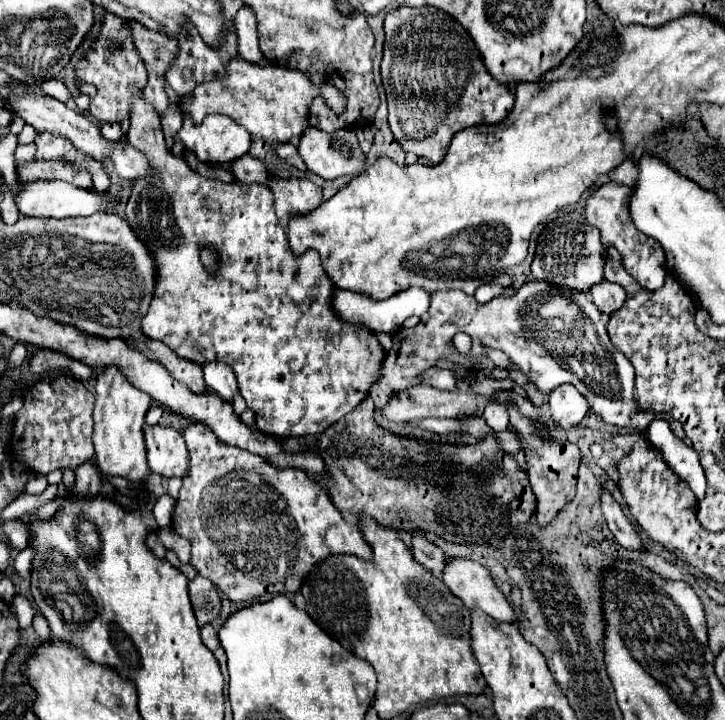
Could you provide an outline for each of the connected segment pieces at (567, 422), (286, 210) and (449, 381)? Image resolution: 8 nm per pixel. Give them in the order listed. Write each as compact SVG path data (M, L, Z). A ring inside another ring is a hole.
M561 385L549 393L551 423L561 431L567 431L581 423L587 415L589 405L573 385Z
M273 177L269 181L269 189L275 197L275 213L285 227L293 215L307 215L323 203L321 187L313 185L309 179Z
M429 369L421 375L421 379L423 379L423 383L427 383L431 387L439 387L439 389L453 389L455 387L455 377L447 369Z

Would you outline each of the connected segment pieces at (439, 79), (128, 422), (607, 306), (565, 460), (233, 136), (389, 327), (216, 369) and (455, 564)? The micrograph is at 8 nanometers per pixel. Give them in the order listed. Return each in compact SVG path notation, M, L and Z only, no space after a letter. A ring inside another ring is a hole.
M399 7L385 15L385 53L381 61L381 79L389 101L389 127L405 153L415 153L427 165L437 165L451 137L467 127L481 123L499 123L513 109L513 93L485 69L481 55L469 33L445 11L435 7Z
M107 367L97 375L95 391L97 391L97 403L93 411L95 419L93 445L95 445L95 463L99 473L107 477L125 477L127 481L133 483L147 483L149 467L145 457L143 419L149 409L151 397L135 389L127 379L123 379L123 373L115 367Z
M603 281L599 285L593 285L589 293L591 293L593 303L599 307L599 311L607 313L607 315L615 313L625 303L625 289L617 283L611 283L611 281Z
M527 435L523 441L519 441L523 451L527 453L527 475L533 487L533 493L539 501L537 507L537 521L539 525L549 525L551 519L575 497L575 485L577 485L577 467L581 461L579 447L569 441L551 441L541 443L535 435Z
M219 114L207 115L201 125L195 125L191 119L185 119L177 137L183 141L185 149L197 157L197 161L211 163L211 165L223 165L223 163L229 165L235 159L247 155L249 145L251 145L251 137L245 129L239 129L239 125L235 125L235 121Z
M409 287L405 291L391 295L385 301L371 301L369 297L363 297L363 295L351 293L351 291L343 291L343 289L335 289L333 291L333 309L335 309L337 317L341 317L341 321L345 321L349 325L367 327L367 329L373 329L375 333L393 335L403 327L403 321L407 317L411 317L411 315L421 317L429 309L429 293L419 287Z
M211 363L203 367L205 373L205 383L211 391L215 391L223 401L231 403L233 397L237 395L237 381L235 375L231 373L229 365L223 363Z
M451 559L443 571L443 583L469 609L481 609L495 621L517 623L513 607L483 565L469 559Z

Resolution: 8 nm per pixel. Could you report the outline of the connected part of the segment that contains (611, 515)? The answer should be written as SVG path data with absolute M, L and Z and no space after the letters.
M601 487L601 495L603 495L601 497L601 511L603 511L605 521L609 523L609 529L615 535L615 539L627 549L643 549L643 543L641 543L637 531L633 529L631 521L625 517L621 505L615 503L615 499L611 497L611 493L605 487Z

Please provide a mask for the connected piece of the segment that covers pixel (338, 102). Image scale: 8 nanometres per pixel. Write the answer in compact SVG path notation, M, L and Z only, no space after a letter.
M325 85L325 87L321 89L321 97L325 99L325 103L327 103L337 115L341 115L341 113L345 111L345 107L343 107L343 95L341 95L335 87Z

